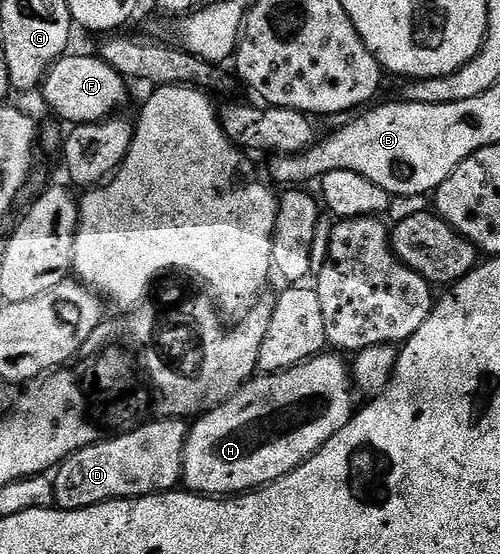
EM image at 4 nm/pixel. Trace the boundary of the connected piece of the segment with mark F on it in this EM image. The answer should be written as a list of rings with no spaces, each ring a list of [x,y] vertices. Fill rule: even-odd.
[[[94,53],[74,54],[58,58],[51,71],[43,79],[41,95],[47,106],[59,118],[71,122],[72,127],[83,126],[86,122],[102,122],[114,115],[127,102],[128,79],[109,68]]]

